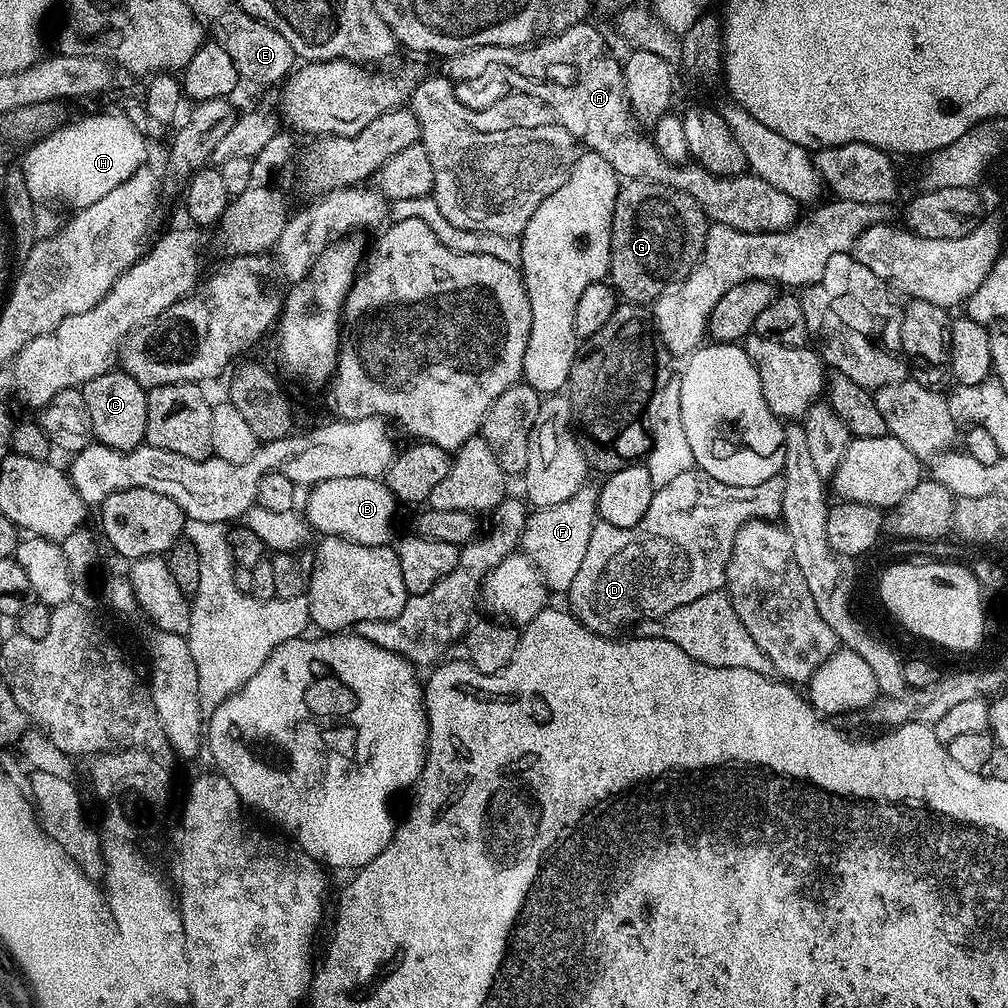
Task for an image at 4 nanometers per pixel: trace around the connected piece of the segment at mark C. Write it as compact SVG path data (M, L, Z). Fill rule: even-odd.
M108 372L83 389L86 410L90 414L92 434L97 445L116 454L135 451L145 443L148 434L149 393L127 373Z

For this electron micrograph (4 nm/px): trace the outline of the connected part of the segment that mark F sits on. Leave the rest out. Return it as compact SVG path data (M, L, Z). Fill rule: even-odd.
M581 488L575 498L558 506L533 511L524 521L518 548L528 555L527 563L538 573L545 589L567 593L574 582L574 574L578 574L582 566L582 558L586 558L594 523L594 505L598 500L597 493L591 492L590 488Z

